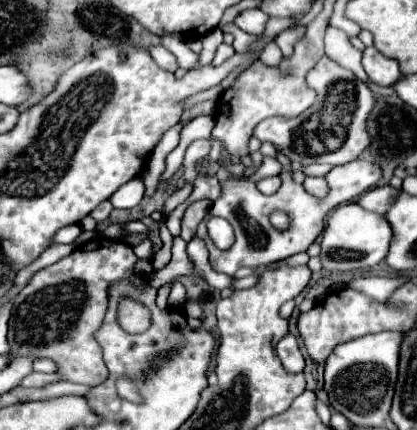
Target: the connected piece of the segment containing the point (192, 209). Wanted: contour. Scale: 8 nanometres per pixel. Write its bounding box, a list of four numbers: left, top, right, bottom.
[180,200,212,240]

